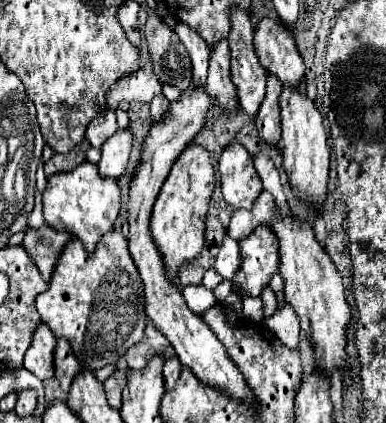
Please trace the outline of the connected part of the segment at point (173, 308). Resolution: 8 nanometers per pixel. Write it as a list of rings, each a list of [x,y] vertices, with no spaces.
[[[193,88],[191,92],[185,92],[177,102],[171,104],[171,110],[163,122],[155,122],[145,146],[143,146],[143,158],[139,164],[139,170],[135,178],[131,180],[131,200],[129,200],[129,252],[133,256],[133,262],[141,274],[143,288],[145,288],[145,312],[149,320],[165,334],[169,344],[173,346],[177,358],[183,366],[191,368],[195,378],[203,382],[205,386],[211,386],[215,390],[225,392],[229,398],[239,400],[247,406],[255,404],[255,394],[247,386],[243,374],[239,368],[229,360],[223,344],[215,338],[215,334],[209,330],[209,326],[203,322],[201,316],[193,314],[185,300],[183,292],[177,288],[175,282],[167,282],[165,270],[163,270],[163,258],[159,256],[159,250],[149,234],[149,218],[155,204],[155,198],[175,164],[177,156],[187,148],[187,144],[193,140],[193,136],[201,130],[205,124],[205,116],[213,106],[213,98],[203,88]]]

